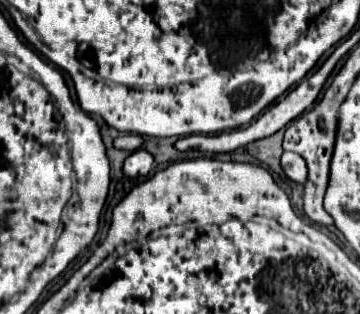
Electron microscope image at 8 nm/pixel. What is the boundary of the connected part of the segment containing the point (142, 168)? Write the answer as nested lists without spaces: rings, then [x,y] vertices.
[[[135,150],[127,156],[123,172],[131,178],[137,178],[137,176],[147,176],[151,168],[153,168],[153,156],[147,150]]]

